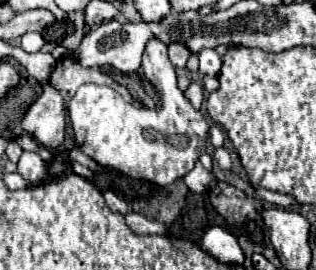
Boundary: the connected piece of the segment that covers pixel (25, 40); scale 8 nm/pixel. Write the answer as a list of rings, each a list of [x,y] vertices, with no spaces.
[[[27,32],[25,36],[21,36],[21,48],[27,52],[39,52],[43,44],[45,44],[45,40],[39,32]]]

